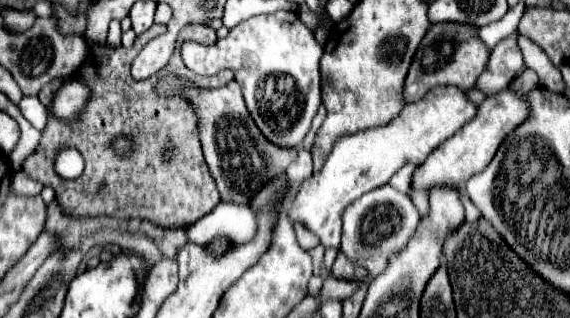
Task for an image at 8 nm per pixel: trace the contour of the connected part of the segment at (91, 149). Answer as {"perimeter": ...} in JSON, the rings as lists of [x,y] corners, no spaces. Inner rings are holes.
{"perimeter":[[[153,25],[149,31],[139,35],[135,39],[135,45],[131,49],[125,47],[91,47],[85,63],[77,71],[77,75],[83,79],[83,69],[87,69],[87,83],[93,91],[93,97],[89,101],[89,107],[85,113],[75,121],[75,123],[61,123],[57,119],[49,119],[47,127],[43,129],[43,139],[39,145],[39,151],[33,153],[29,159],[25,159],[21,171],[45,185],[53,187],[57,195],[57,203],[63,209],[65,215],[73,219],[85,219],[85,217],[119,217],[125,215],[123,211],[129,211],[129,219],[149,219],[155,225],[161,225],[163,229],[177,229],[185,223],[195,223],[201,217],[209,215],[215,205],[221,201],[219,191],[215,187],[215,181],[207,169],[203,149],[201,149],[201,139],[199,139],[199,123],[193,107],[187,103],[183,97],[167,99],[163,95],[157,95],[155,83],[159,81],[157,77],[145,79],[145,81],[135,81],[131,77],[131,63],[137,57],[137,53],[143,49],[143,45],[161,35],[165,25]],[[119,133],[131,133],[135,137],[135,155],[131,159],[119,159],[111,151],[111,137]],[[61,147],[75,147],[83,159],[85,159],[85,171],[77,179],[63,179],[55,173],[55,155]]]}

